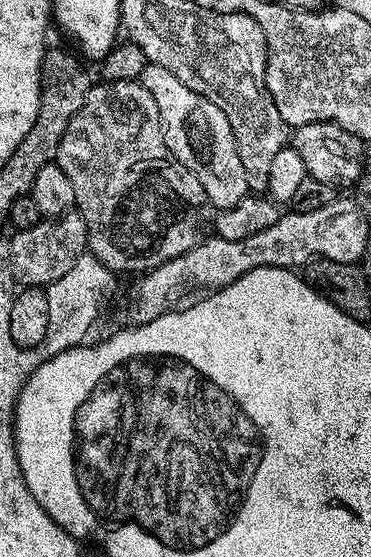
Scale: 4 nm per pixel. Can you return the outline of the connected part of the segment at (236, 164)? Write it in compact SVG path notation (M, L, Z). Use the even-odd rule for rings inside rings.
M146 62L141 70L140 83L155 97L157 117L167 149L184 163L197 179L202 196L214 203L214 208L234 207L250 194L250 178L245 173L240 149L232 136L232 122L225 116L226 108L220 102L193 92L183 81L161 64Z

